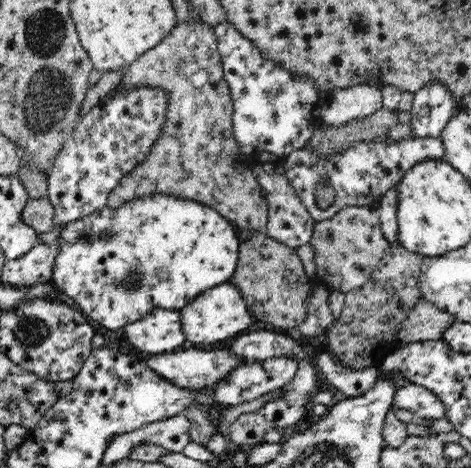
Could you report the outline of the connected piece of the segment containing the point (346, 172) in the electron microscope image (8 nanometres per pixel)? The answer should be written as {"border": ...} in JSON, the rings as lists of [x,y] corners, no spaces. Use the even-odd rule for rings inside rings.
{"border":[[[407,138],[396,142],[357,142],[342,154],[321,160],[316,152],[298,149],[284,157],[284,166],[291,185],[302,199],[309,215],[316,221],[331,219],[345,206],[377,207],[382,195],[397,187],[406,171],[425,160],[445,160],[445,148],[441,138]],[[321,179],[327,179],[335,190],[335,203],[327,209],[319,209],[316,187]]]}

